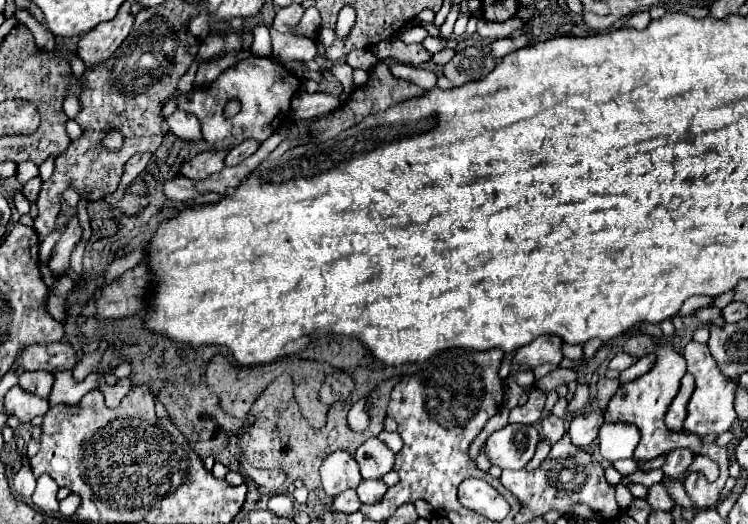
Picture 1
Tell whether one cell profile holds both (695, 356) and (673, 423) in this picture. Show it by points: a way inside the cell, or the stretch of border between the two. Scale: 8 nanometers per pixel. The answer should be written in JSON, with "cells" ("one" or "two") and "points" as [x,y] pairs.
{"cells":"two","points":[[682,431],[683,423],[686,419],[687,414],[687,405],[688,402],[691,400],[695,388],[694,377],[692,376],[692,374],[687,373]]}

